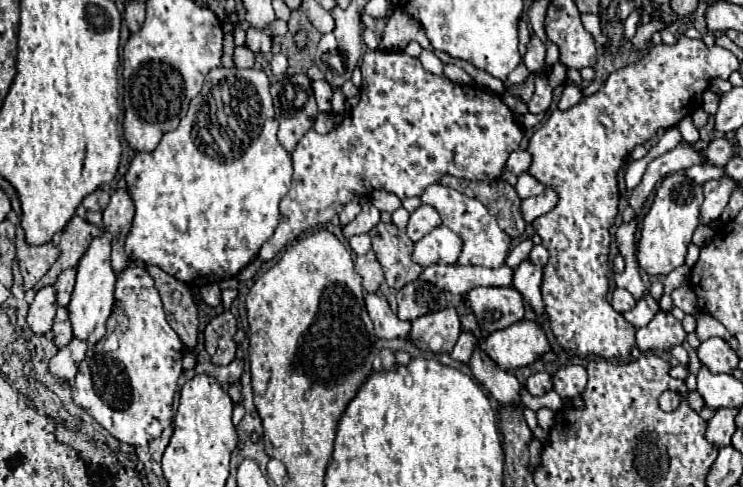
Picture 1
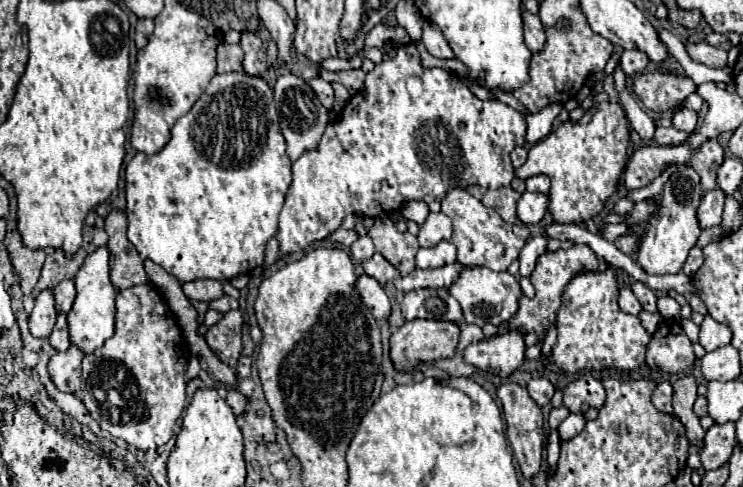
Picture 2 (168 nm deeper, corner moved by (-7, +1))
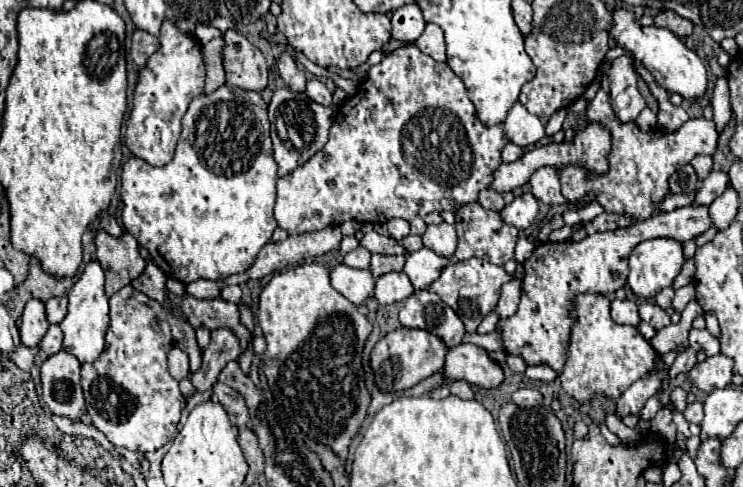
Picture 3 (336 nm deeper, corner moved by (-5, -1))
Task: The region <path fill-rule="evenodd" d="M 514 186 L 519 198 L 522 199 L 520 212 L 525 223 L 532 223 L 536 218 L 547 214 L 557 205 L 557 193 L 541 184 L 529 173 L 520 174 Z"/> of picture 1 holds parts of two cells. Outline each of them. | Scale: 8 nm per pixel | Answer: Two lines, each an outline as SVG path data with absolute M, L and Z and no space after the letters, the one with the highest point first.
M529 173L520 174L516 183L514 187L521 199L539 196L546 189L545 185L541 184L539 180L536 180Z
M546 187L543 194L532 198L522 199L520 212L525 223L532 223L536 218L547 214L557 205L559 198L553 189Z

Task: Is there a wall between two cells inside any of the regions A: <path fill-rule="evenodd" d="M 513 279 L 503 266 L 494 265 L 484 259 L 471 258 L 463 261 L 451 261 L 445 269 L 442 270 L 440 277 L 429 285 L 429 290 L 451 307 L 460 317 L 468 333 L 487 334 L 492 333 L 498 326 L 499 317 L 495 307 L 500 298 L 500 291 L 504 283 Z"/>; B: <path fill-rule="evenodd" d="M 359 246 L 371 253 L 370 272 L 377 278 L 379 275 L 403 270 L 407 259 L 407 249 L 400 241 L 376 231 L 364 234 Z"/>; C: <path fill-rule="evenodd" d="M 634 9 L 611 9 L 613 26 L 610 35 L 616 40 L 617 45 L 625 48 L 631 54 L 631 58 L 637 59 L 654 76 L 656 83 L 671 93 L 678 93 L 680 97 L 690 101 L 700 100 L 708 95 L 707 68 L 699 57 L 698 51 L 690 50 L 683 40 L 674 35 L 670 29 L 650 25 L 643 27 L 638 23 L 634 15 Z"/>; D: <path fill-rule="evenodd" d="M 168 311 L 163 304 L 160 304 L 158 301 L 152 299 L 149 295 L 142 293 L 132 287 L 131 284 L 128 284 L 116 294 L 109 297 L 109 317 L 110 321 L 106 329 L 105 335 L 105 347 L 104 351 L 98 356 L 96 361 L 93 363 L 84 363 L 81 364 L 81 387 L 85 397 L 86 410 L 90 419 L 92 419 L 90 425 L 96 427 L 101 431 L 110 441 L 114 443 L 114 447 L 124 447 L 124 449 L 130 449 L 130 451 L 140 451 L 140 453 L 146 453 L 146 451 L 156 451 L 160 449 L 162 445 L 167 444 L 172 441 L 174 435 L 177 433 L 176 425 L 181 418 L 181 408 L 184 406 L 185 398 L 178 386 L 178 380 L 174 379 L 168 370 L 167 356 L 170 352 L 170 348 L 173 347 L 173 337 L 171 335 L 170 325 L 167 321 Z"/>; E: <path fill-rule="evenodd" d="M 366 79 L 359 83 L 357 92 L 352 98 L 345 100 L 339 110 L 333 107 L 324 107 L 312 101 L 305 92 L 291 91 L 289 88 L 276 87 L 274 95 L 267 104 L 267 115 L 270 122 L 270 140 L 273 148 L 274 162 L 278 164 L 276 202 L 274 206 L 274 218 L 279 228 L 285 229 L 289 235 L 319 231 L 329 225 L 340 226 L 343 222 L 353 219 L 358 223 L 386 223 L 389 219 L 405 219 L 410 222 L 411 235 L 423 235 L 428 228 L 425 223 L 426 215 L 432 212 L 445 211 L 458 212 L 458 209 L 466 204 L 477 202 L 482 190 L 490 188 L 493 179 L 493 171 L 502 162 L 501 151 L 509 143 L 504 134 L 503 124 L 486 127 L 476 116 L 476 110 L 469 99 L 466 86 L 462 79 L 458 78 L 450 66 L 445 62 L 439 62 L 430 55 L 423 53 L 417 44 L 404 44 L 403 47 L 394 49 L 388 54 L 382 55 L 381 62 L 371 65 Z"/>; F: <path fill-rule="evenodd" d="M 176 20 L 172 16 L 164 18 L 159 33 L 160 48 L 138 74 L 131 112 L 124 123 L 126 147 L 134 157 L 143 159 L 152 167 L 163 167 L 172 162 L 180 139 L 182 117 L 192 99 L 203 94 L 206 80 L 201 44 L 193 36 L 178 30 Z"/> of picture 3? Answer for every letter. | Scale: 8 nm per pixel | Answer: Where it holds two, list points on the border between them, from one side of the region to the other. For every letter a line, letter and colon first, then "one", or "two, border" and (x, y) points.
A: two, border (494, 309), (477, 325), (475, 329), (477, 332)
B: two, border (371, 254), (389, 254), (406, 254)
C: one
D: one
E: two, border (336, 111), (325, 145), (303, 165), (298, 166), (291, 173), (277, 178)
F: one

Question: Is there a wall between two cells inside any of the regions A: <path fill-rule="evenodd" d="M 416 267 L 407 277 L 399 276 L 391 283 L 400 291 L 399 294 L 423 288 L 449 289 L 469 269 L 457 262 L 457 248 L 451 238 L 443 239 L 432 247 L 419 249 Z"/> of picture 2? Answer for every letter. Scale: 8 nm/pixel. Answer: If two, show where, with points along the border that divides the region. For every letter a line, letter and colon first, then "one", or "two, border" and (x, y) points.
A: two, border (456, 262), (428, 268), (417, 268)

